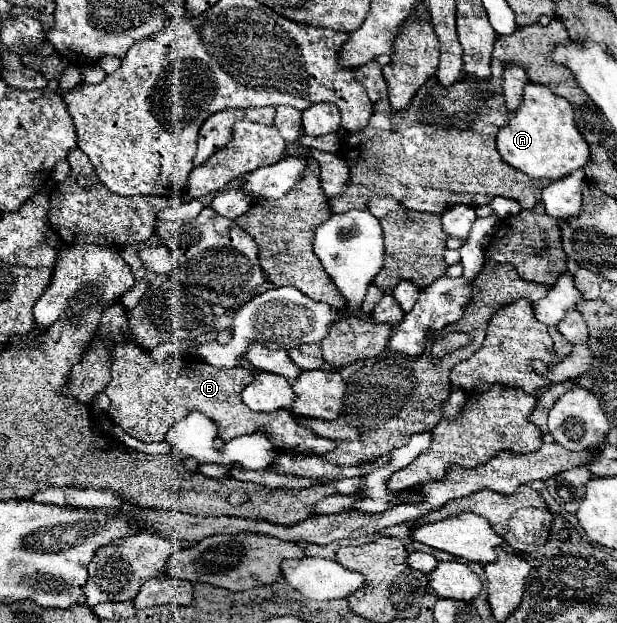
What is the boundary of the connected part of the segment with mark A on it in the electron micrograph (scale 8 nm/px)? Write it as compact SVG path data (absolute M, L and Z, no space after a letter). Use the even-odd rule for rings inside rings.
M527 84L521 108L509 116L509 124L497 134L497 150L507 164L519 168L531 178L559 180L579 170L589 160L589 146L573 120L573 108L567 100L555 96L549 88Z

